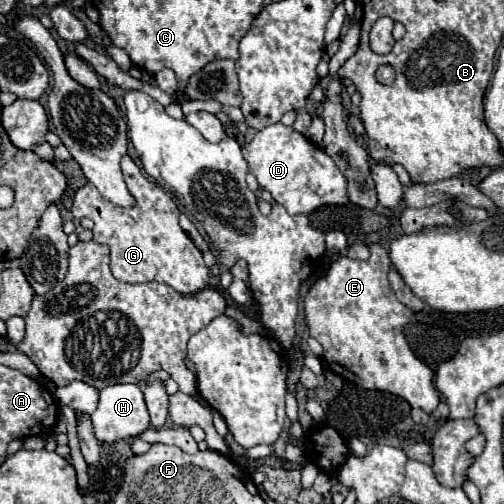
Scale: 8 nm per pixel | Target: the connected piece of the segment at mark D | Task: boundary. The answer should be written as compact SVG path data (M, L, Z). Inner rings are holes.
M278 122L258 130L254 140L244 146L244 158L258 184L290 214L312 214L316 208L326 204L344 206L350 202L348 180L334 160L290 126Z

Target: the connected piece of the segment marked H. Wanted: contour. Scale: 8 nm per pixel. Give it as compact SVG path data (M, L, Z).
M114 384L100 390L100 402L98 408L90 414L94 434L100 442L116 442L116 440L128 440L132 436L138 436L150 426L150 416L144 404L142 390L136 384Z

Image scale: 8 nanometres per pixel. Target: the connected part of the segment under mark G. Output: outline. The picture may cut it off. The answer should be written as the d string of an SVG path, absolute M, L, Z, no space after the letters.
M122 156L124 182L134 196L132 208L122 208L98 194L92 184L76 190L72 214L74 218L88 216L94 222L94 240L110 248L112 274L128 284L136 282L164 282L180 294L194 294L208 286L210 270L202 260L202 252L194 246L190 236L178 224L178 206L170 192L162 190L142 176L140 168L130 156Z

